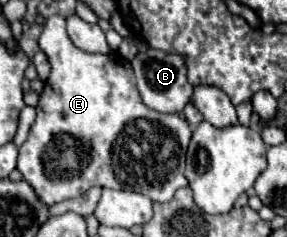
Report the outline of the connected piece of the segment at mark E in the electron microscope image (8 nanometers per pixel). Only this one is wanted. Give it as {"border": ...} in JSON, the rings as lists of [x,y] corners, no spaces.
{"border":[[[63,16],[47,18],[39,48],[45,52],[51,74],[39,96],[37,118],[27,140],[19,148],[17,170],[35,188],[45,204],[79,198],[93,186],[131,190],[149,196],[153,202],[169,202],[179,188],[187,186],[185,152],[191,140],[189,124],[177,114],[161,114],[141,102],[131,64],[121,54],[89,54],[79,50],[65,30]]]}

